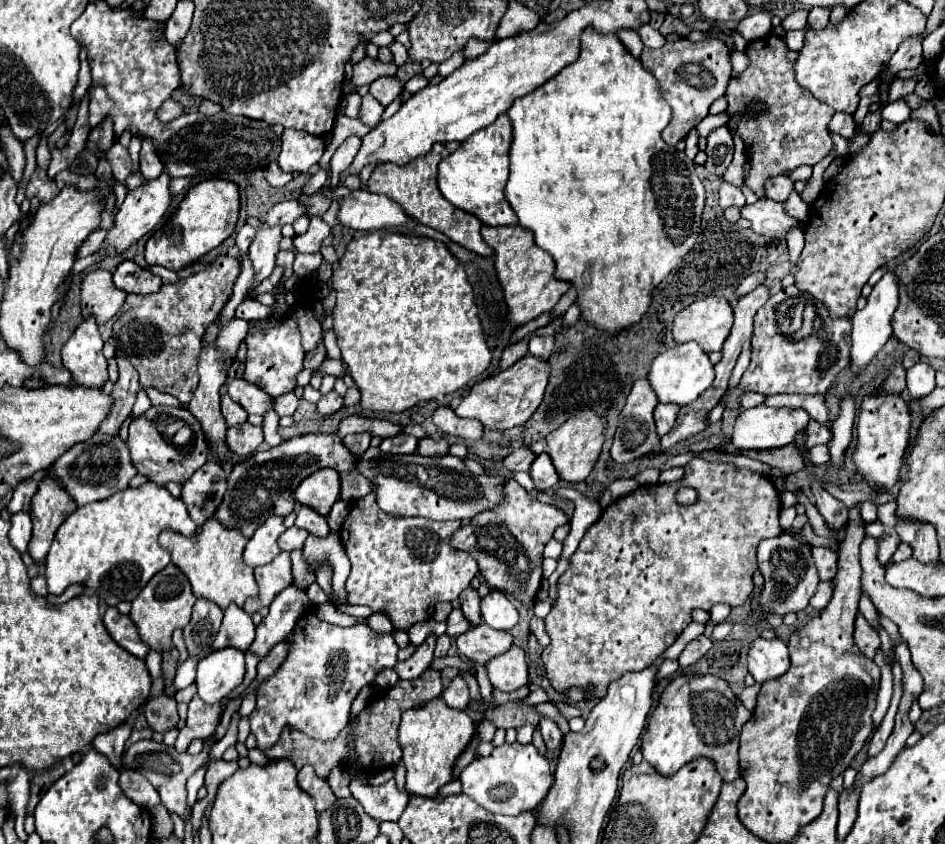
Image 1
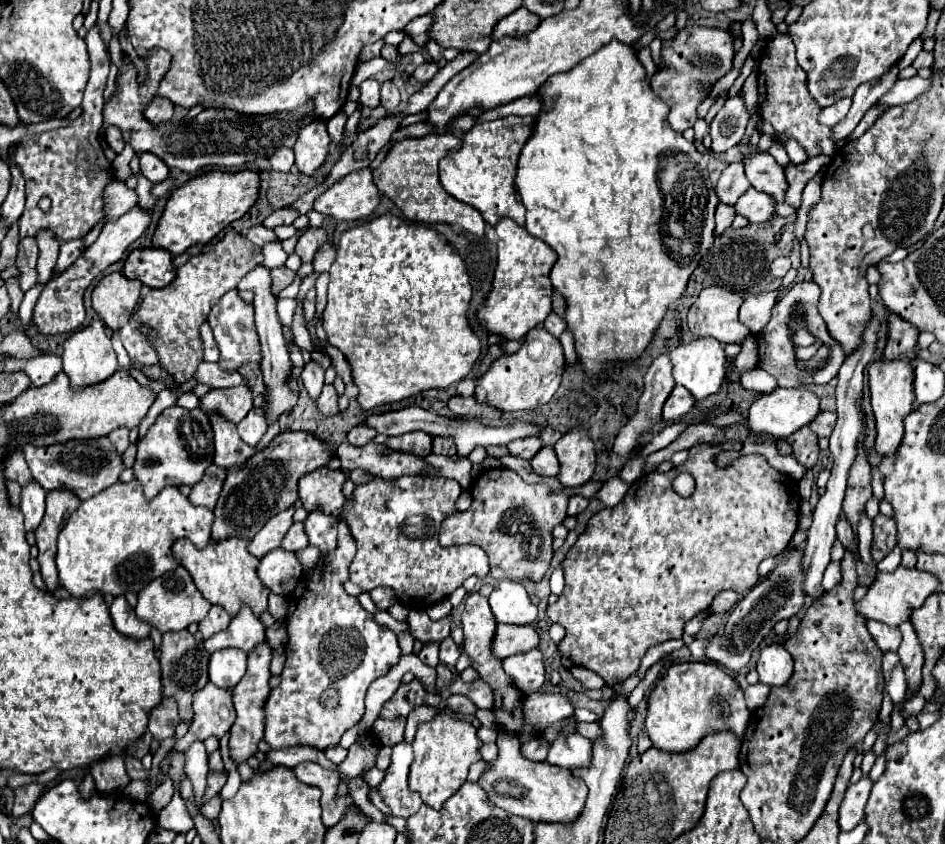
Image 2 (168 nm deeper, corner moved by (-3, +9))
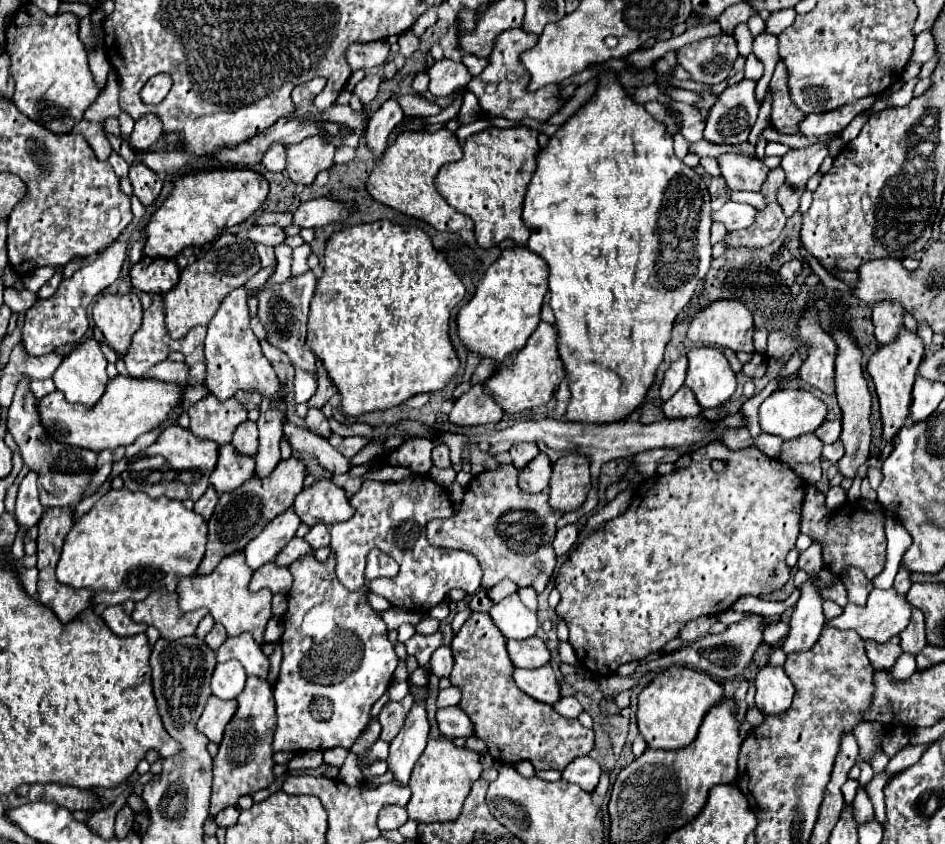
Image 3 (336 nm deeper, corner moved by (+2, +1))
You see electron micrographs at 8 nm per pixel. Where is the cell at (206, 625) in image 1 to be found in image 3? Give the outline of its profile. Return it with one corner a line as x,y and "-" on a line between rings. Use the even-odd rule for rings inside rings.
214,624
214,628
206,634
204,642
206,642
212,650
218,650
218,646
220,646
226,638
228,638
228,634
226,634
226,630
222,630
222,624

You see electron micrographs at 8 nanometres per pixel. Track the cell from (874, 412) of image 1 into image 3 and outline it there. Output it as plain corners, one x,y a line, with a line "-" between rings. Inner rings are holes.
902,326
898,340
890,346
878,348
878,352
872,354
868,360
866,370
868,370
870,378
874,380
876,394
880,400
880,418
882,418
882,438
884,440
892,440
898,434
898,430
904,426
904,420
908,418
912,384
914,384
916,370
918,370
918,364
922,360
922,354
924,354
922,340

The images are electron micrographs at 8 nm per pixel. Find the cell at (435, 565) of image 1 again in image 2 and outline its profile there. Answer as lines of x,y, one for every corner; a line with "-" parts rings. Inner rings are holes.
407,476
397,478
397,482
373,478
357,486
345,514
351,536
357,542
357,554
349,566
349,580
367,592
377,586
387,586
395,590
403,604
423,610
447,598
469,576
485,578
489,574
489,562
483,548
473,544
441,548
437,542
441,520
449,510
455,510
459,494
459,482
447,478

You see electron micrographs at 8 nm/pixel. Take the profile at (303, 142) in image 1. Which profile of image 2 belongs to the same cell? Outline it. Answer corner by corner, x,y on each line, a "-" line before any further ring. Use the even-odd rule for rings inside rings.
315,120
315,122
307,124
299,132
299,138
293,146
295,166
307,176
315,174
315,170
325,162
329,144
331,144
331,136
329,136
323,120

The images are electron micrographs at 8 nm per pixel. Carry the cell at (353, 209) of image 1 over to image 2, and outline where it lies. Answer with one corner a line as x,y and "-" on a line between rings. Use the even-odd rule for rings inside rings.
367,167
347,174
315,200
313,210
347,222
369,218
381,200
372,173
373,170

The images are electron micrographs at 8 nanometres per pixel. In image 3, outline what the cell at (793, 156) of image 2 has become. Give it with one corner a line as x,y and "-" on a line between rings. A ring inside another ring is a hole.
832,136
832,138
826,138
826,140
820,140
808,148
792,148
788,150
788,154
782,156
782,168
786,172
786,182
790,186
806,186
808,178
812,174
818,172
822,160
828,156
828,144
838,138
838,136

